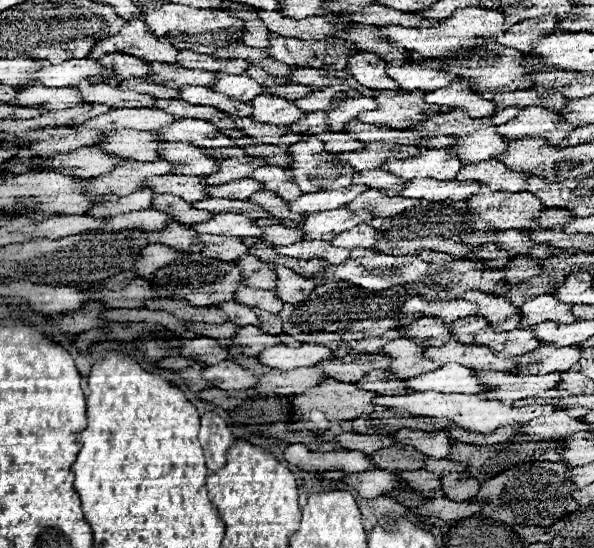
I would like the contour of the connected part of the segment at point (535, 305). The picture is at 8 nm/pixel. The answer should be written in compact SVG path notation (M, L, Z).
M540 294L534 300L528 300L526 304L520 306L522 310L522 328L526 326L534 326L538 322L544 320L554 320L554 322L572 322L576 320L576 316L572 314L572 304L566 304L562 300L558 300L558 296L554 294Z

